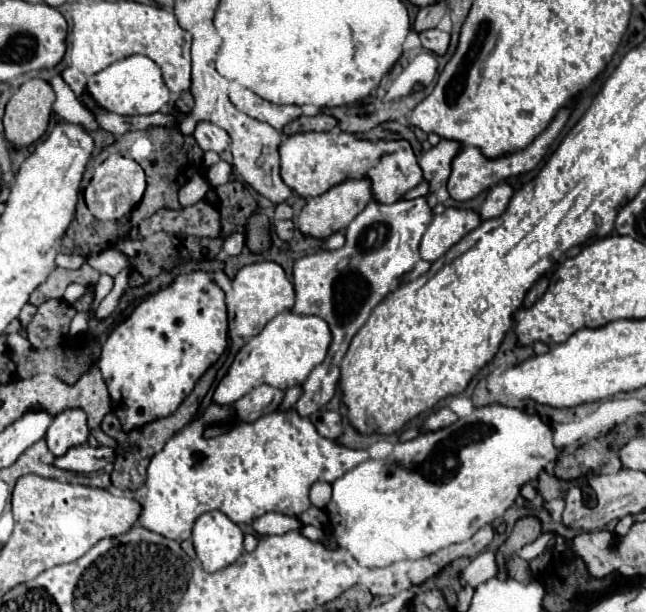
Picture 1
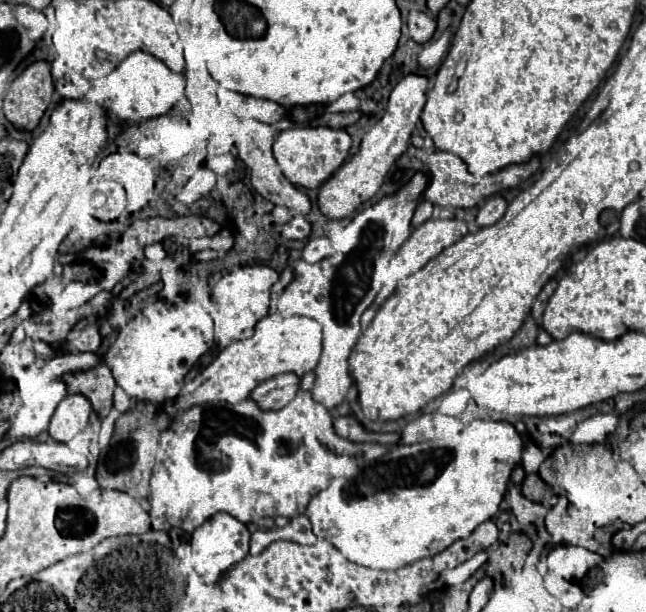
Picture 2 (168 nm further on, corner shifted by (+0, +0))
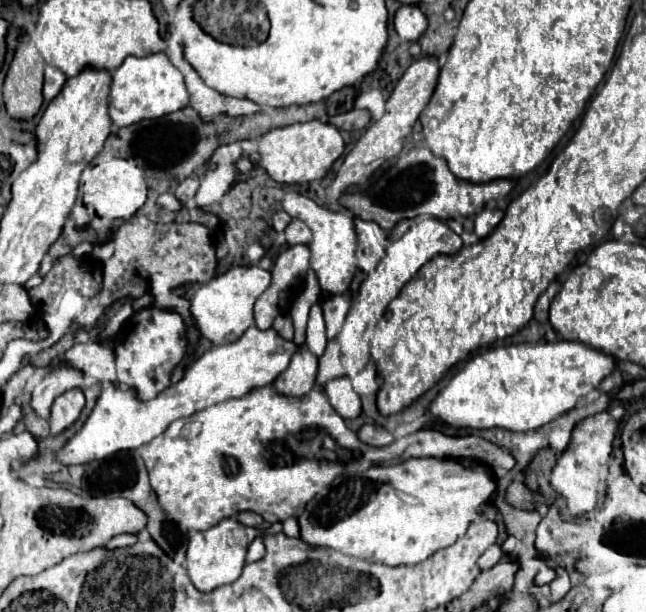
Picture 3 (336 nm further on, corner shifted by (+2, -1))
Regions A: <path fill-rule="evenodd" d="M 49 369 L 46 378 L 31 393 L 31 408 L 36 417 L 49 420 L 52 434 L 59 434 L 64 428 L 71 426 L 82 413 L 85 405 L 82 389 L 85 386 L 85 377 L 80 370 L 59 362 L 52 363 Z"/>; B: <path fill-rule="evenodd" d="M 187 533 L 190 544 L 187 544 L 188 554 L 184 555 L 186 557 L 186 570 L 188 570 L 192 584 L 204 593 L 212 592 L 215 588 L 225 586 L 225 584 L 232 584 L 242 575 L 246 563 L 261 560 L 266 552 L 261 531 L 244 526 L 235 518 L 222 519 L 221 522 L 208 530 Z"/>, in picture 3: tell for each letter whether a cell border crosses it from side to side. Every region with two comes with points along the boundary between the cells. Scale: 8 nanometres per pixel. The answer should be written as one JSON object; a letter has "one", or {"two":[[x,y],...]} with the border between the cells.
{"A":{"two":[[81,388],[74,387],[61,393],[51,403],[48,419]]},"B":{"two":[[260,535],[248,545],[245,553],[246,562]]}}

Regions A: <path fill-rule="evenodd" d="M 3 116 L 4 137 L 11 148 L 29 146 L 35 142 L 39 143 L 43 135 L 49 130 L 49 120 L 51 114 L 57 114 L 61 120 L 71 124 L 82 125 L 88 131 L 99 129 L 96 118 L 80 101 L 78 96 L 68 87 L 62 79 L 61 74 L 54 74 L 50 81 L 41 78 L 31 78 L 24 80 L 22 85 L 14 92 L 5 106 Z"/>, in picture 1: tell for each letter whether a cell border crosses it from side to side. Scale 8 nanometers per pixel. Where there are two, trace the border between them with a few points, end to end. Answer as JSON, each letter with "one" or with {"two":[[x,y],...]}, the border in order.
{"A":{"two":[[49,81],[54,94],[51,104],[53,112]]}}

